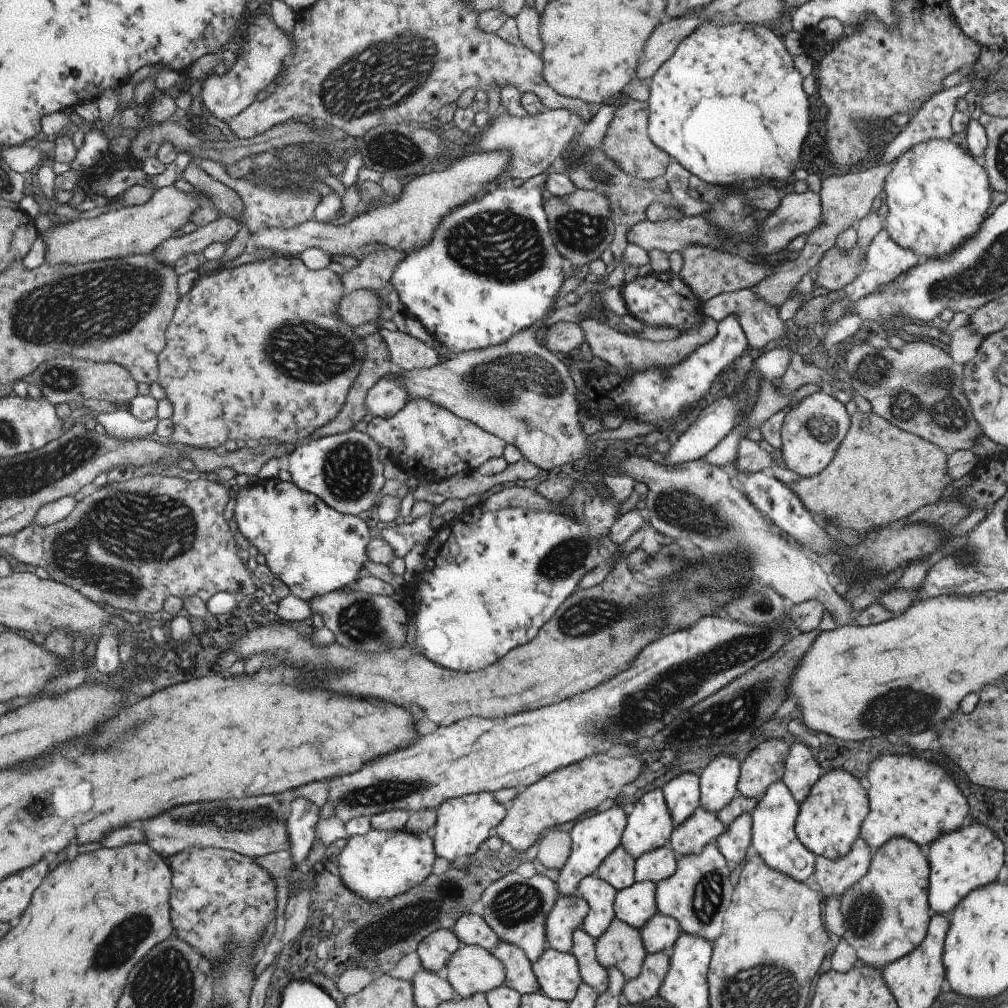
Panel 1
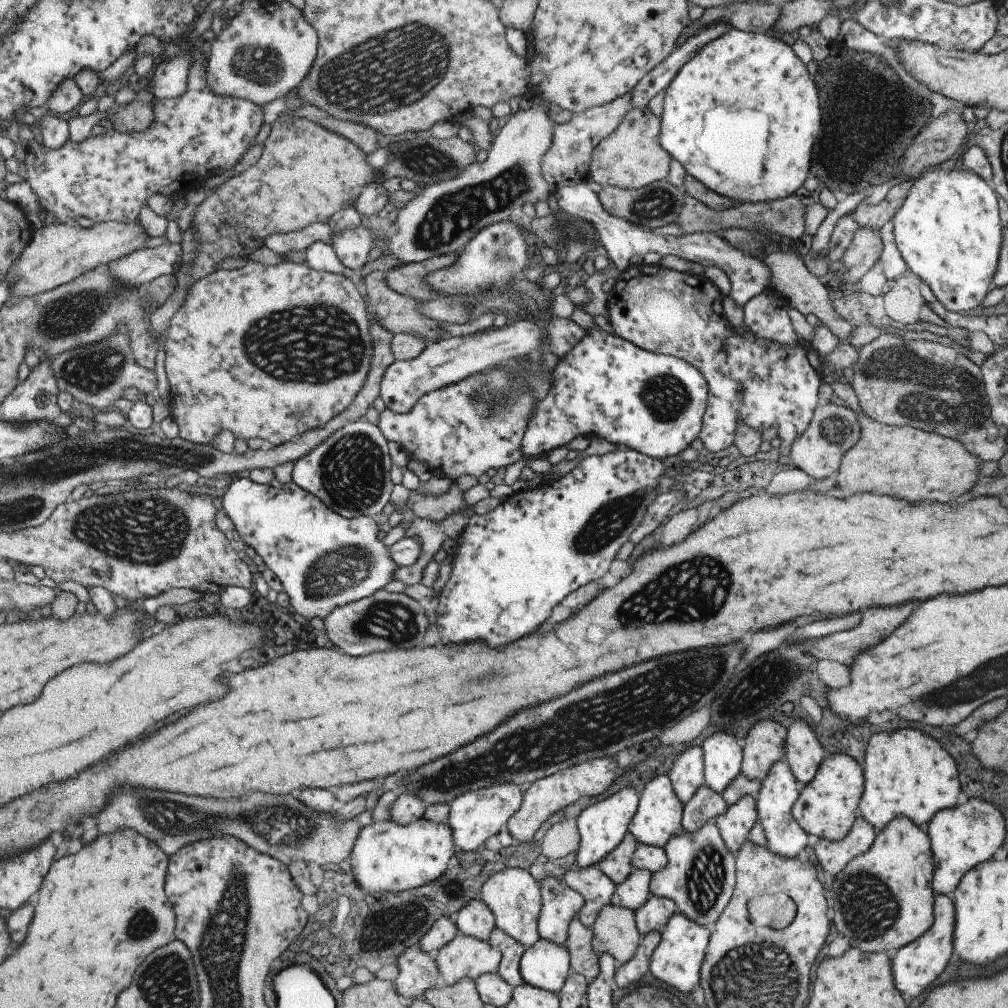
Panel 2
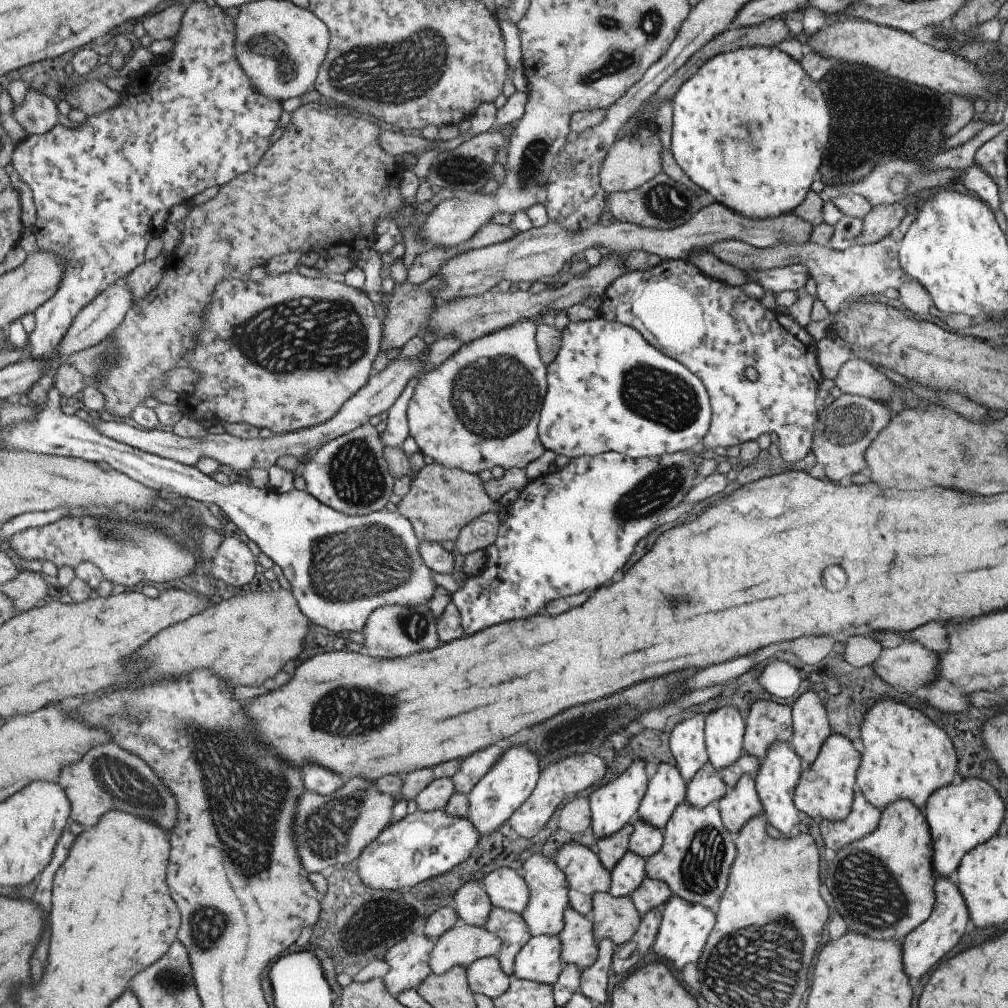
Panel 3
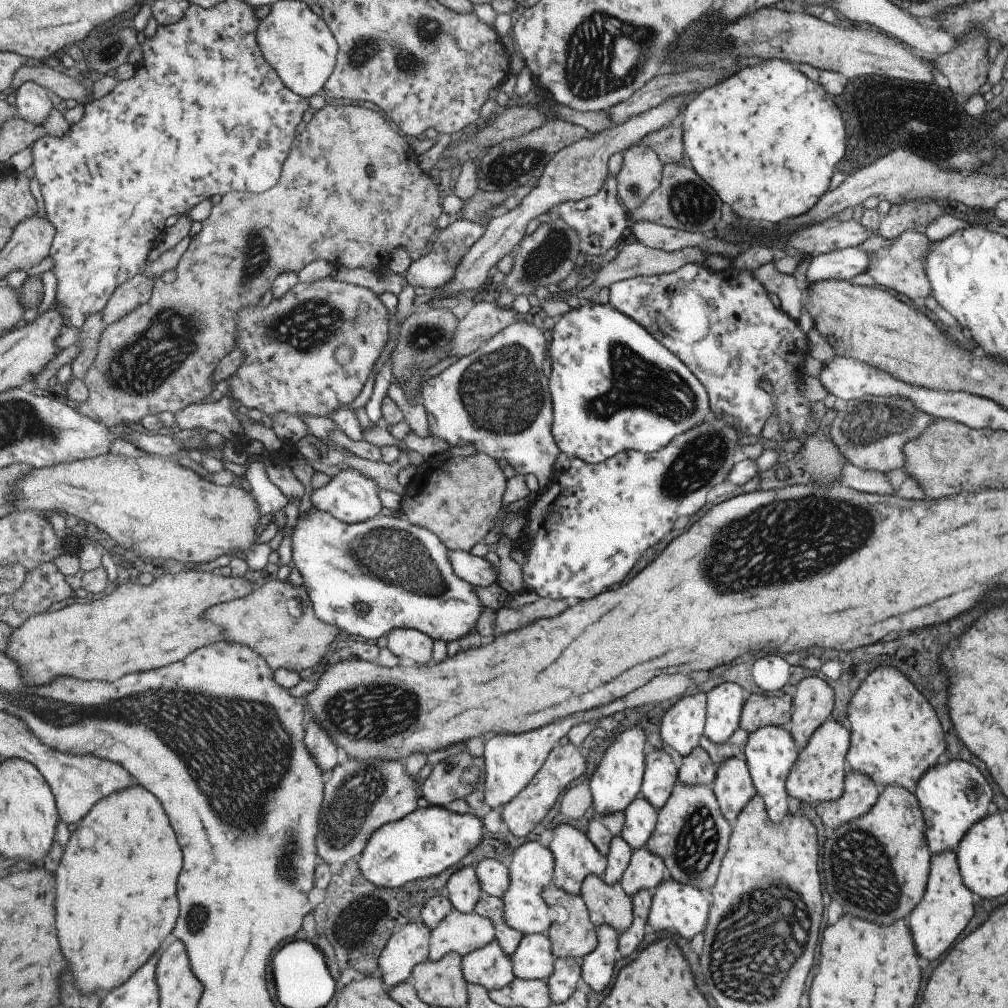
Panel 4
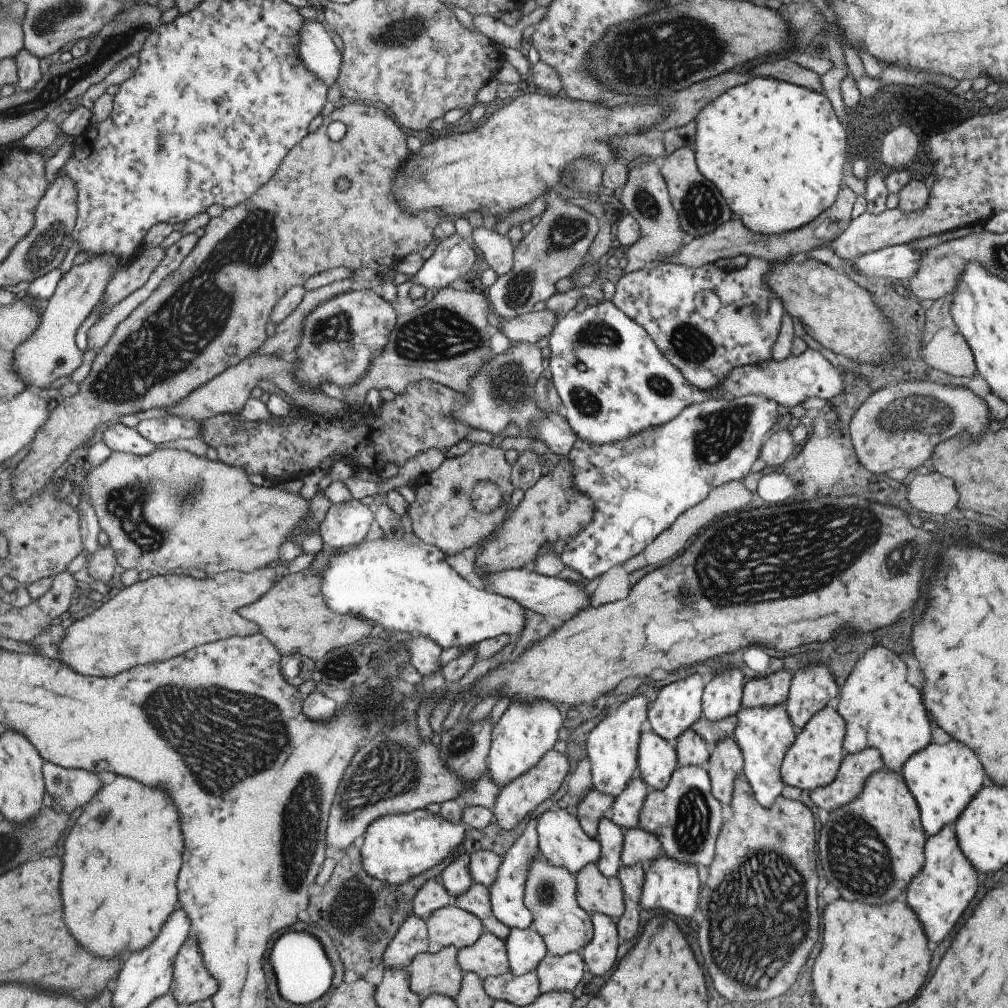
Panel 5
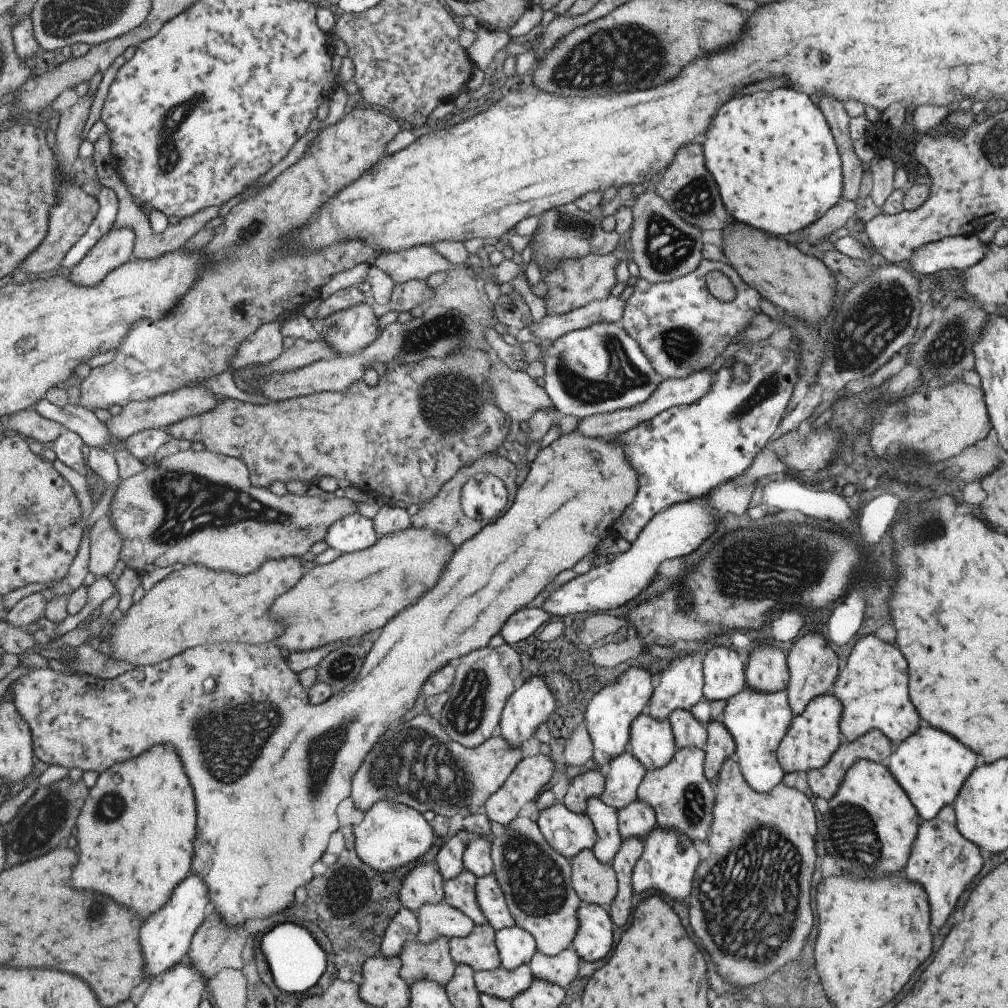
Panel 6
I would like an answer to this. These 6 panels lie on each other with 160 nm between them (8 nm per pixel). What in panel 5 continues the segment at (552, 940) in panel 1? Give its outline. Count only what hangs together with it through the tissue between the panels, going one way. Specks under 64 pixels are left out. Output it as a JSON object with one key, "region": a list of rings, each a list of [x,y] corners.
{"region":[[[528,816],[530,819],[526,822],[523,832],[515,839],[515,842],[503,853],[503,860],[499,865],[497,874],[493,882],[488,886],[490,909],[493,916],[504,924],[508,929],[515,927],[516,929],[531,928],[531,915],[528,908],[522,901],[524,895],[524,880],[530,860],[537,855],[541,855],[538,850],[538,840],[536,833],[536,820]]]}

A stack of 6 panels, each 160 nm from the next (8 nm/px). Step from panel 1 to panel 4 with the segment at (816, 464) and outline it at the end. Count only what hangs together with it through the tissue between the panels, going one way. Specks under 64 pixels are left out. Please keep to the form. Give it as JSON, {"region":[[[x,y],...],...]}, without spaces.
{"region":[[[861,396],[847,401],[843,410],[835,411],[835,417],[829,424],[829,440],[839,448],[846,464],[861,471],[885,473],[903,466],[903,446],[917,438],[931,420],[935,420],[935,417],[915,410],[899,396]]]}

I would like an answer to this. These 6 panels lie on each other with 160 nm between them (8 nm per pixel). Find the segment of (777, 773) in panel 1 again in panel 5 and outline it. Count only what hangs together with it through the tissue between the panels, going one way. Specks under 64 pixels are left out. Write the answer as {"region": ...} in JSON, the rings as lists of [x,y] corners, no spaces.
{"region":[[[778,670],[762,677],[744,681],[740,707],[768,707],[783,705],[788,695],[790,675]]]}

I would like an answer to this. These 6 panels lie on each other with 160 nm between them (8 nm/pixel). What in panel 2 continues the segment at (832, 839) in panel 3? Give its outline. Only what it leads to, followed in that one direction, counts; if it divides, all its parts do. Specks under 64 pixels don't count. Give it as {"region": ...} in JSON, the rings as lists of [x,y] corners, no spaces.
{"region":[[[859,815],[855,817],[849,832],[839,840],[830,841],[824,838],[815,839],[813,844],[815,858],[817,858],[817,866],[821,867],[825,872],[826,878],[835,876],[854,856],[865,852],[869,845],[873,842],[875,836],[874,828]]]}

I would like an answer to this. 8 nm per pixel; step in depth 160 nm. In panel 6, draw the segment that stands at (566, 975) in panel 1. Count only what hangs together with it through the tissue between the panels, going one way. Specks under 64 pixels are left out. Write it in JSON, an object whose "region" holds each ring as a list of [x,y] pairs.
{"region":[[[515,925],[494,931],[494,945],[505,970],[526,965],[537,951],[533,937]]]}

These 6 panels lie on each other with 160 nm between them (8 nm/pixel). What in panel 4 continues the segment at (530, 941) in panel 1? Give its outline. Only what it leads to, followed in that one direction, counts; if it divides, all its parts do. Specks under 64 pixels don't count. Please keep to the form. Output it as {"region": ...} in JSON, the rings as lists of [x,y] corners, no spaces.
{"region":[[[483,858],[473,868],[482,892],[500,899],[508,887],[506,867],[496,859]]]}

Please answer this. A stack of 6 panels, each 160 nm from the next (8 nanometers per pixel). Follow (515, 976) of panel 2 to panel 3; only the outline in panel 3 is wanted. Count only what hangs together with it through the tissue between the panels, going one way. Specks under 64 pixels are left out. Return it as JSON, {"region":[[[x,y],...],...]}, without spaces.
{"region":[[[493,906],[486,918],[484,927],[497,936],[501,943],[495,957],[501,970],[511,976],[515,955],[530,937],[525,921],[515,911]]]}

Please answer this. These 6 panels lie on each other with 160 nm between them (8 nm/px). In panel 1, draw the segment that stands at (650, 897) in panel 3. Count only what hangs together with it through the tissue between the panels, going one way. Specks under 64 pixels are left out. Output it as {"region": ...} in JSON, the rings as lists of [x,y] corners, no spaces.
{"region":[[[656,911],[638,931],[647,953],[659,951],[668,953],[680,933],[680,924],[677,924],[672,916]]]}

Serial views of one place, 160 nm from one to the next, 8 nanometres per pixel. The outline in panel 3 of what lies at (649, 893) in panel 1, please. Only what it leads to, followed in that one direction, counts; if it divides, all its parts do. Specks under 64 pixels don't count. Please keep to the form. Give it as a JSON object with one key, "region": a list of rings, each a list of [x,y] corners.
{"region":[[[627,850],[609,872],[608,893],[614,897],[629,896],[645,876],[644,860],[634,852]]]}

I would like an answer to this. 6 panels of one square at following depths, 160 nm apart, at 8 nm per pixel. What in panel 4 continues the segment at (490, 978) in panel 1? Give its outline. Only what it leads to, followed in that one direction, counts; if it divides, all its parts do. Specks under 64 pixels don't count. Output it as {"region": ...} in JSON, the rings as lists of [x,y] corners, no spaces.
{"region":[[[452,908],[430,930],[428,959],[436,961],[447,953],[457,953],[462,957],[493,939],[494,928],[489,919],[473,911],[462,913]]]}

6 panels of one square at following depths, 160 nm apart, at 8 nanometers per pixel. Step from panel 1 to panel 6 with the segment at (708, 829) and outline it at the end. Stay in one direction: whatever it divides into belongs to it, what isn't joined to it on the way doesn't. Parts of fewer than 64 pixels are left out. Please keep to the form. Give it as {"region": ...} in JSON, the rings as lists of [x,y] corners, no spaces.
{"region":[[[673,710],[666,719],[669,721],[677,749],[695,747],[703,750],[706,728],[688,710]]]}

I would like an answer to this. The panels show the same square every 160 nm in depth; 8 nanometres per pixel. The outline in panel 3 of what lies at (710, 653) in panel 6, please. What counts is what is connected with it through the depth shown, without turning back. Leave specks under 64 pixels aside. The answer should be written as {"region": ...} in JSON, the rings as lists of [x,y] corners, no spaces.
{"region":[[[731,705],[715,708],[704,715],[704,743],[708,761],[719,772],[742,754],[744,720]]]}

